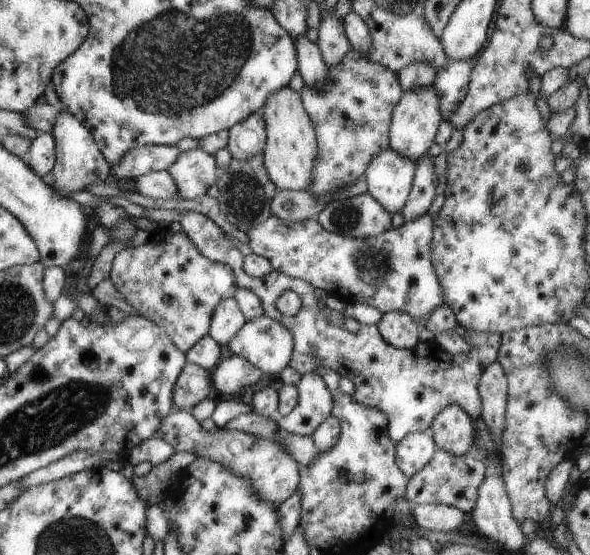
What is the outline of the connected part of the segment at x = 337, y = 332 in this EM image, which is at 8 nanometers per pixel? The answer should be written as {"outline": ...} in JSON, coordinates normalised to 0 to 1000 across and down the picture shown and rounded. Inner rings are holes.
{"outline":[[[249,377],[246,391],[269,402],[273,407],[281,407],[286,402],[302,400],[308,420],[319,425],[319,431],[337,449],[337,454],[363,474],[383,476],[393,486],[398,517],[425,524],[442,542],[447,568],[471,577],[485,593],[490,593],[497,607],[497,631],[493,636],[488,659],[495,661],[508,676],[520,674],[537,661],[549,659],[551,663],[571,668],[576,677],[590,679],[600,692],[600,705],[592,712],[605,728],[639,737],[653,744],[656,755],[656,782],[658,787],[673,800],[692,778],[725,777],[725,769],[736,750],[756,732],[773,728],[780,732],[797,751],[802,760],[815,748],[815,719],[810,708],[812,679],[820,663],[831,658],[842,641],[842,629],[849,613],[849,602],[837,598],[810,598],[790,595],[785,600],[783,611],[795,614],[800,629],[786,636],[764,638],[754,629],[749,629],[737,613],[727,613],[725,618],[715,618],[710,613],[705,625],[695,629],[675,629],[658,622],[644,604],[639,584],[624,584],[612,587],[585,587],[559,586],[544,557],[539,557],[536,546],[536,524],[531,514],[520,506],[493,501],[492,497],[471,492],[471,488],[458,486],[447,499],[429,501],[414,492],[408,483],[410,465],[407,452],[375,420],[373,411],[366,407],[359,396],[337,382],[324,378],[280,378],[280,377]],[[481,524],[498,524],[510,541],[510,551],[502,566],[483,569],[468,559],[464,539]]]}

